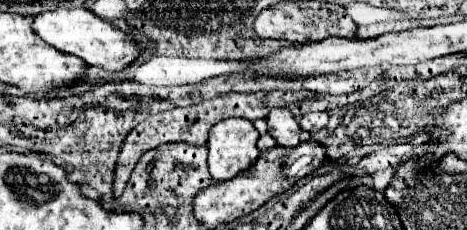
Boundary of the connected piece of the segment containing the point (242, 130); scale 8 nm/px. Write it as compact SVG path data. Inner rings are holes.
M224 119L216 123L210 131L208 139L208 167L214 181L228 181L236 177L238 173L246 171L256 159L258 159L258 143L260 133L254 129L254 125L248 119Z

